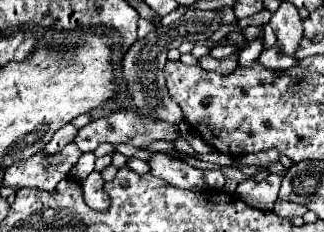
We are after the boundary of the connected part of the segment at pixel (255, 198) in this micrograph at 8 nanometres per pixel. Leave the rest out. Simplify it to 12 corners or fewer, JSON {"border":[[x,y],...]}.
{"border":[[284,173],[238,183],[236,195],[252,207],[272,211]]}

